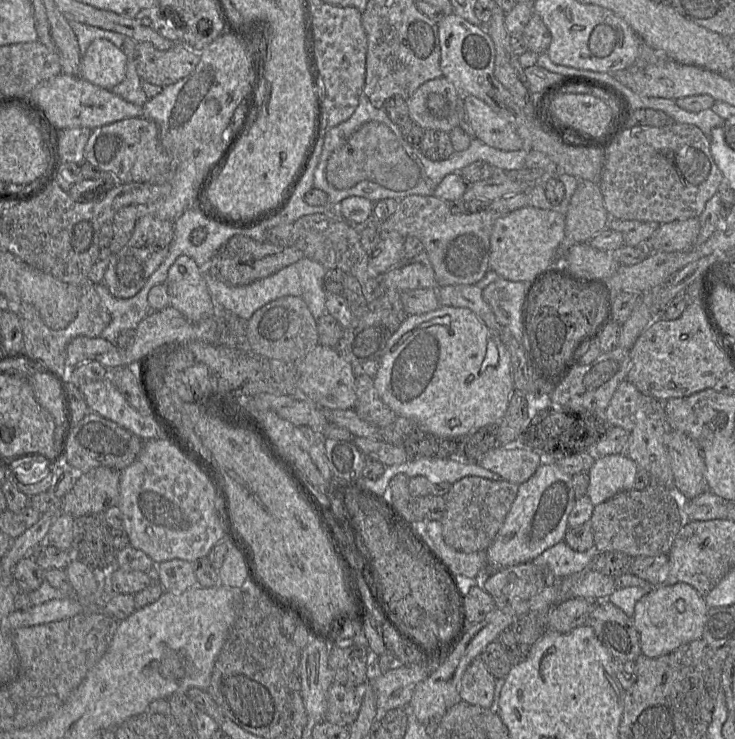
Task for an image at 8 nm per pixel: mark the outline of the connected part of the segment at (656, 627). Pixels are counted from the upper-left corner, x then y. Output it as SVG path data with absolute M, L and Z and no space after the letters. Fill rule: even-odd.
M691 585L653 586L635 605L633 621L640 636L641 653L649 658L667 655L682 645L702 638L708 606Z

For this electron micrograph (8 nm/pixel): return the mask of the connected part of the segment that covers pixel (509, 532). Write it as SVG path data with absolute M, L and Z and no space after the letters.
M544 459L544 462L538 467L536 472L526 482L524 482L518 486L517 496L516 496L514 502L512 503L512 506L504 520L502 527L500 528L499 532L497 533L496 537L494 538L494 540L492 541L490 546L486 549L488 566L487 566L487 572L483 575L483 577L486 576L488 573L495 571L495 570L522 564L525 562L530 562L534 558L539 556L542 552L544 552L546 549L554 546L555 544L557 544L561 541L564 541L564 536L568 529L568 517L574 507L574 504L575 504L575 494L574 494L573 486L572 486L572 476L560 471L553 462L545 461L545 459Z

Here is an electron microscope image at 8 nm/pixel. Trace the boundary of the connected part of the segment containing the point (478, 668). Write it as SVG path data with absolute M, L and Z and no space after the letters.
M475 658L462 676L461 700L472 705L489 708L494 698L495 679L482 658Z

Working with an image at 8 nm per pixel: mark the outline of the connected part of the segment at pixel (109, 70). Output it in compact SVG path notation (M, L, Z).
M97 38L81 57L79 76L111 91L125 78L126 66L127 56L122 49L105 38Z

